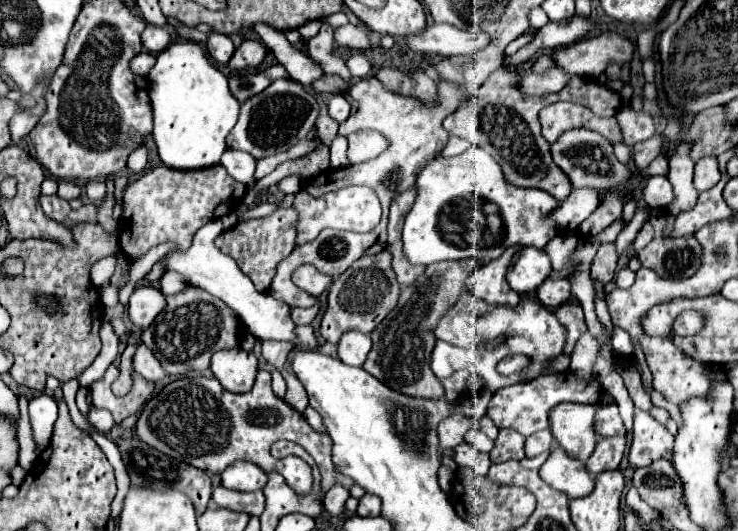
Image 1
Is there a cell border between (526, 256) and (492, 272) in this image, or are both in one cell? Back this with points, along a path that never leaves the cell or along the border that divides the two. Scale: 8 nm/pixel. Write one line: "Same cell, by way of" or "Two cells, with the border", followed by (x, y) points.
Two cells, with the border (517, 247), (512, 267), (509, 267), (506, 278), (509, 282), (509, 287), (513, 291), (522, 294)

